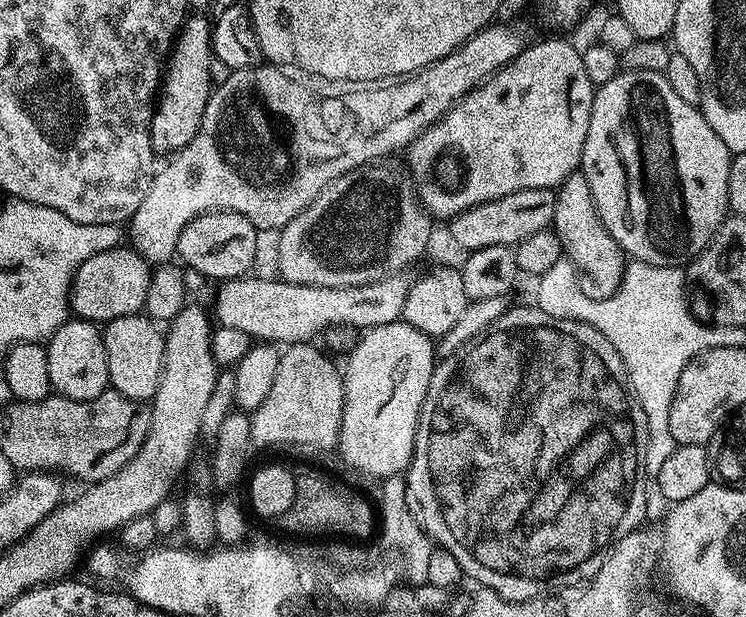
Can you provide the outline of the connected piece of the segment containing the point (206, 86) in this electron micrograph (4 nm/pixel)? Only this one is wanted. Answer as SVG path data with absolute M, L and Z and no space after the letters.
M192 14L184 21L184 27L176 33L172 51L162 72L162 83L158 89L158 99L154 104L150 122L150 142L157 154L181 152L198 134L202 114L208 99L214 91L212 80L212 24L204 14Z

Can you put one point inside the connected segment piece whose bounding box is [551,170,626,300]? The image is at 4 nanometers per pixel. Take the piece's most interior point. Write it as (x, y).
(600, 262)

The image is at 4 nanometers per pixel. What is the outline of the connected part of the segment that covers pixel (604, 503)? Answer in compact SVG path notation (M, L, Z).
M529 306L529 308L509 307L508 312L502 314L502 318L490 322L490 326L486 326L486 330L482 330L482 334L474 334L474 338L470 338L470 342L466 342L461 348L454 350L454 354L450 354L450 358L439 361L436 367L433 368L430 386L426 390L426 398L422 402L420 420L416 423L416 449L412 452L412 463L406 469L406 502L409 504L410 514L414 516L414 520L429 537L433 545L450 550L450 554L454 554L454 558L458 558L458 566L462 566L464 575L469 581L471 579L477 580L475 583L479 587L494 590L507 600L534 600L545 594L555 593L557 590L568 590L573 586L580 586L591 580L594 573L602 566L608 549L617 544L626 534L636 531L645 523L644 515L648 512L648 488L644 485L644 480L646 481L644 471L646 418L642 414L642 410L638 406L635 396L632 395L627 382L628 375L624 369L622 358L618 358L618 350L614 350L614 346L610 346L610 342L606 342L606 338L598 330L594 330L594 326L583 324L577 320L550 318L550 314L546 314L541 308L535 306Z

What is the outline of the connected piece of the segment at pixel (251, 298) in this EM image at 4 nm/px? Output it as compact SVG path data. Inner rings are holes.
M245 274L235 280L225 280L216 292L215 323L242 330L256 342L271 342L277 346L307 344L316 335L334 327L367 330L389 324L402 317L409 281L403 275L387 276L384 280L366 286L302 286L287 284L273 278L263 280L257 274ZM360 328L360 329L359 329Z

